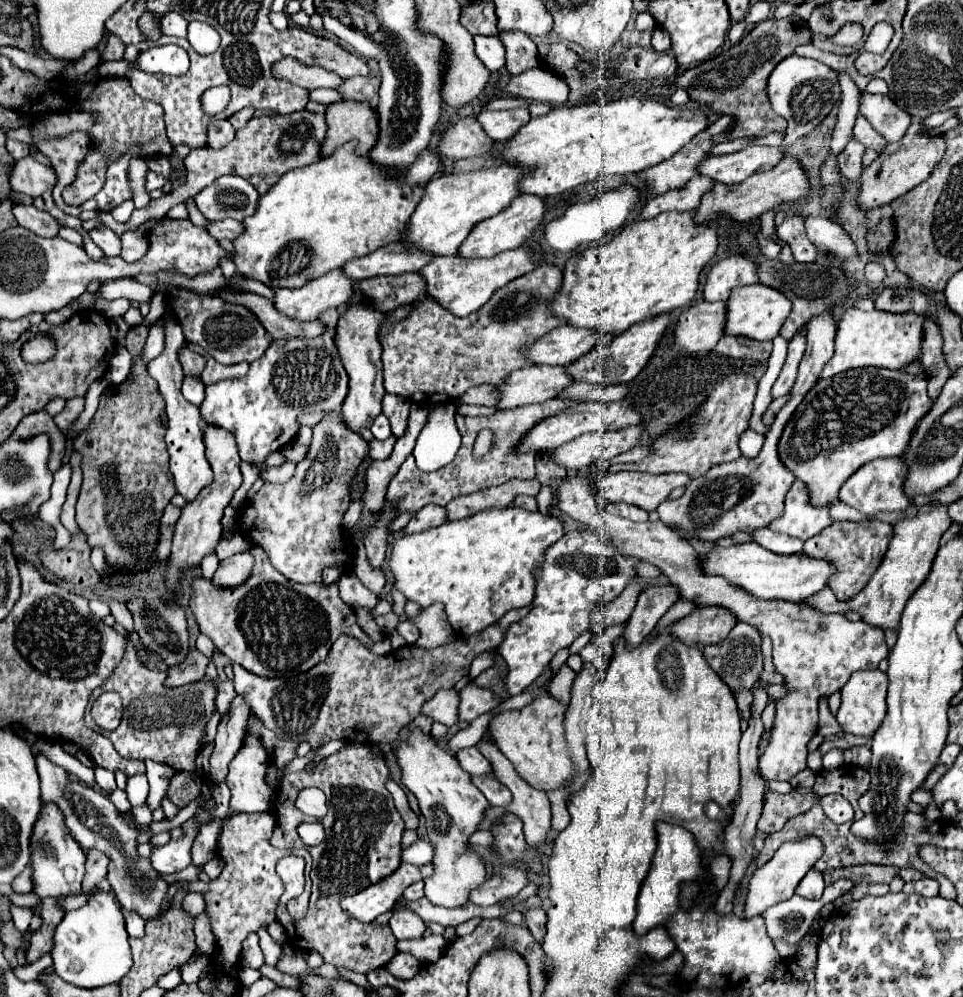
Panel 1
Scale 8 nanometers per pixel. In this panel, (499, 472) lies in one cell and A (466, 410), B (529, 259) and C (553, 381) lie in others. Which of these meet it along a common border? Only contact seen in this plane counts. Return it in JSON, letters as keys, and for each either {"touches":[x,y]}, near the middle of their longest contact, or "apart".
{"A":{"touches":[476,416]},"B":"apart","C":{"touches":[526,404]}}

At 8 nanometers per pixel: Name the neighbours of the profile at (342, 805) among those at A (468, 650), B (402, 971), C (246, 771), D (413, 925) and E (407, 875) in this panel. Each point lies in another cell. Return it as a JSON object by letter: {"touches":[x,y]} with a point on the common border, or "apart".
{"A":{"touches":[359,743]},"B":{"touches":[390,958]},"C":{"touches":[272,802]},"D":{"touches":[392,932]},"E":{"touches":[358,892]}}

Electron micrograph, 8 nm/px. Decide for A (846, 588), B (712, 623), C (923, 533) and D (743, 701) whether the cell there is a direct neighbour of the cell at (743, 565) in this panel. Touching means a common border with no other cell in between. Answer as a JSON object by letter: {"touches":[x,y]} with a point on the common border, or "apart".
{"A":{"touches":[828,560]},"B":"apart","C":{"touches":[815,593]},"D":"apart"}

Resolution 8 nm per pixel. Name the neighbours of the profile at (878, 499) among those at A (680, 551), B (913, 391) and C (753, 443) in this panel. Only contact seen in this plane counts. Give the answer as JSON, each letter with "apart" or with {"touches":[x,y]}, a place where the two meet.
{"A":"apart","B":{"touches":[862,466]},"C":"apart"}

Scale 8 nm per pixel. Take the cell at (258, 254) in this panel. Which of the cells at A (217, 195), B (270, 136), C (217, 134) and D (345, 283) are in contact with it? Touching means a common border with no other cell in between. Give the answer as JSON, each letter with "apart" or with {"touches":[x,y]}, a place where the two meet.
{"A":{"touches":[255,210]},"B":{"touches":[289,171]},"C":"apart","D":{"touches":[308,281]}}

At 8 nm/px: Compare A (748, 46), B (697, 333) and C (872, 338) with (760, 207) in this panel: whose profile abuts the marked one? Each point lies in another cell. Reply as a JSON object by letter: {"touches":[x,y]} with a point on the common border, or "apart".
{"A":"apart","B":"apart","C":"apart"}

